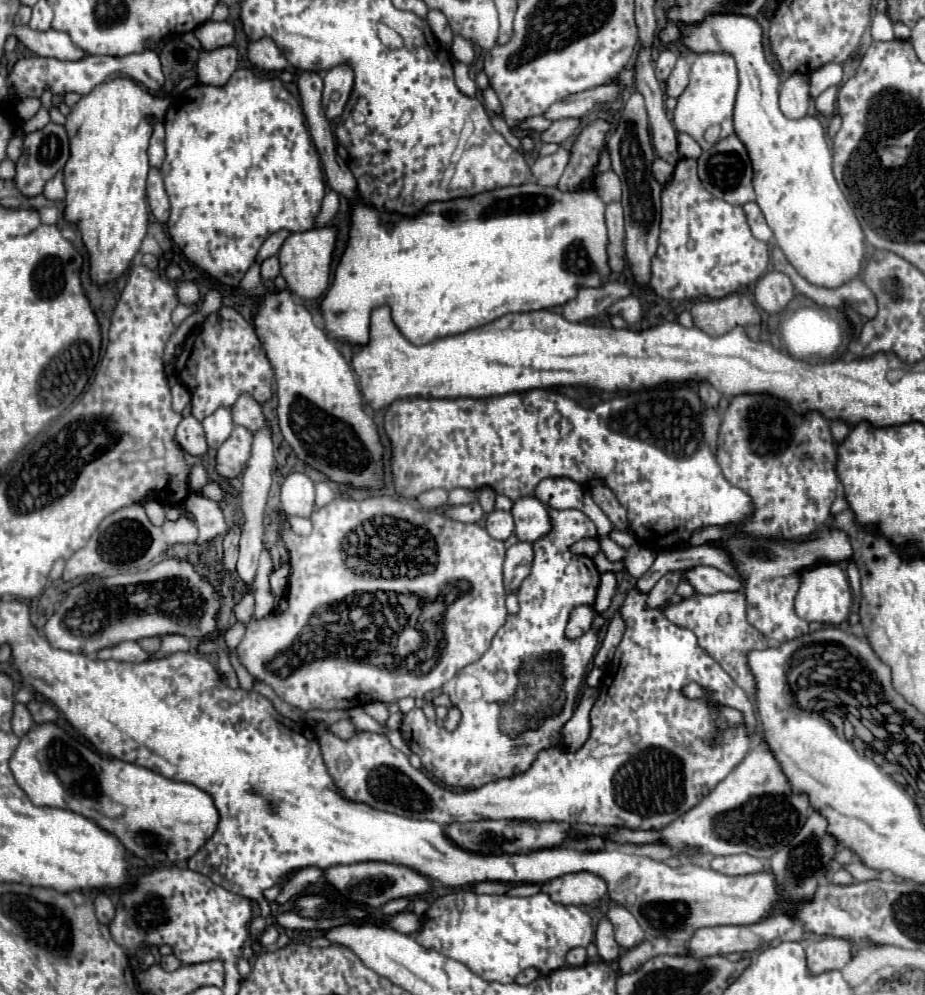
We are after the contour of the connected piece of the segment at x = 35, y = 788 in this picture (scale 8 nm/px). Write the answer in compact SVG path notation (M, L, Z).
M55 723L35 725L9 763L17 785L33 805L59 807L97 821L147 863L177 863L193 857L217 831L219 811L203 789L171 781L147 767L107 759L69 737Z

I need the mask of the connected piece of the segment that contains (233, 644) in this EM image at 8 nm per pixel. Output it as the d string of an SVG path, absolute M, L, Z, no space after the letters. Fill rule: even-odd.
M235 623L227 633L225 633L225 643L229 649L237 649L239 641L243 639L243 633L245 633L245 625L243 623Z

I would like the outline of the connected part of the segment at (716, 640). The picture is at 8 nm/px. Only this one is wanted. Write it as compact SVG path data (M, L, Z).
M743 591L717 593L717 595L699 595L699 593L695 593L687 599L681 599L679 603L669 603L663 613L671 623L693 631L697 635L697 641L699 641L701 649L709 657L713 657L727 671L727 675L743 691L749 693L749 697L753 697L755 683L753 683L753 677L749 673L745 655L751 649L767 649L767 639L763 637L763 633L759 633L755 627L751 627L747 623L747 599L745 599Z

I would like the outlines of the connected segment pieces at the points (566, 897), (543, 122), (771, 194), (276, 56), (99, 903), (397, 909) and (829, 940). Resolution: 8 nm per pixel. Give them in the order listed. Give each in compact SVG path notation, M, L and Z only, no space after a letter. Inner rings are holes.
M569 873L541 885L551 901L561 905L589 905L607 893L605 881L593 873Z
M533 117L533 119L527 119L527 121L523 121L523 125L519 125L519 129L533 129L535 133L543 133L543 131L547 131L549 127L551 127L551 119L547 119L547 117Z
M707 17L703 25L683 27L683 43L693 53L707 53L707 51L719 51L719 53L731 53L737 61L739 69L739 95L735 101L735 133L747 145L747 153L751 157L753 165L753 187L757 195L757 205L761 207L767 225L771 227L775 235L777 247L785 253L787 261L797 269L801 277L805 277L811 285L835 289L843 283L855 279L861 271L863 259L865 259L865 235L863 229L845 199L843 191L839 189L833 171L831 171L831 151L827 147L825 131L821 127L821 121L817 117L803 117L799 121L787 119L777 103L779 95L779 77L775 69L767 63L763 53L763 31L759 23L751 17Z
M269 37L249 43L249 61L255 67L265 69L265 71L283 71L289 67L287 59L283 57L283 53L275 45L275 41Z
M101 893L101 895L95 899L95 913L97 913L97 919L99 919L103 925L109 925L109 923L113 921L113 917L115 917L115 907L113 907L113 903L109 901L107 895Z
M395 899L395 901L389 901L389 903L385 903L383 905L383 915L395 915L395 913L401 913L401 911L405 911L407 907L409 907L409 899Z
M825 937L821 941L811 941L807 949L807 967L811 973L825 973L831 969L843 969L851 959L851 943L839 937Z

